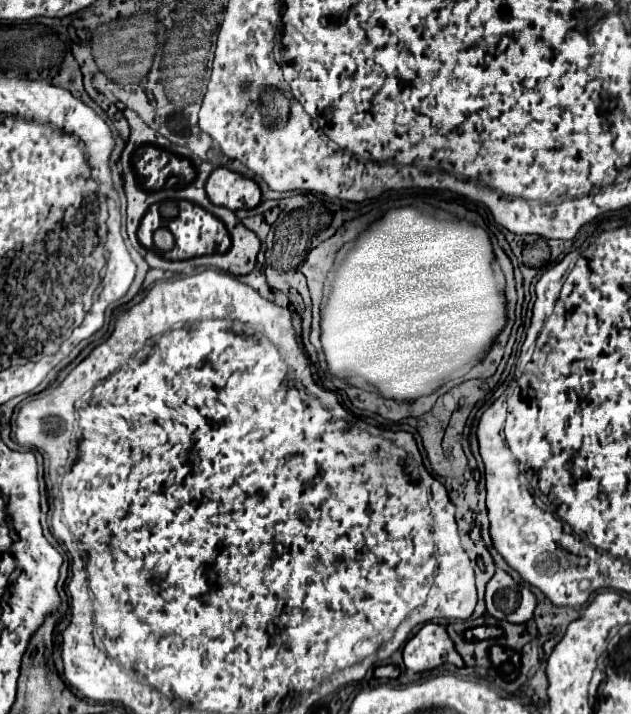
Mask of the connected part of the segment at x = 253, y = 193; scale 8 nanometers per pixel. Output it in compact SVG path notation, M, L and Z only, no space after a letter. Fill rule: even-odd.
M218 167L212 171L206 183L206 193L214 205L222 205L232 211L254 209L262 203L258 183L226 167Z

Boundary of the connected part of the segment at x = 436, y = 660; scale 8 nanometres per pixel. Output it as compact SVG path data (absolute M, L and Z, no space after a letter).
M424 625L404 647L404 663L410 671L428 671L442 663L464 667L444 625Z

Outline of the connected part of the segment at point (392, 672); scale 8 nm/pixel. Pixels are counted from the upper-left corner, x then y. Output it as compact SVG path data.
M394 665L379 666L374 669L375 678L396 679L399 677L401 670Z

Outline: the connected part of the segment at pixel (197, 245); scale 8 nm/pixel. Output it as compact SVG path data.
M180 201L178 209L180 209L178 215L168 221L168 229L172 231L176 245L174 245L174 249L164 253L166 259L182 261L182 259L192 259L192 257L200 257L200 255L226 253L230 249L230 235L218 217L214 217L212 213L208 213L206 209L202 209L196 203L190 203L190 201Z

